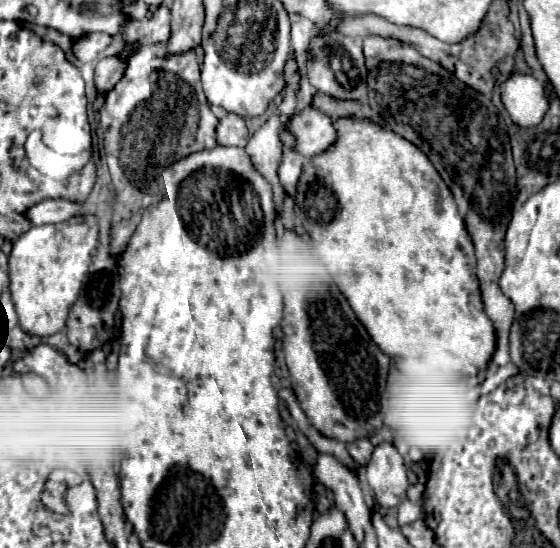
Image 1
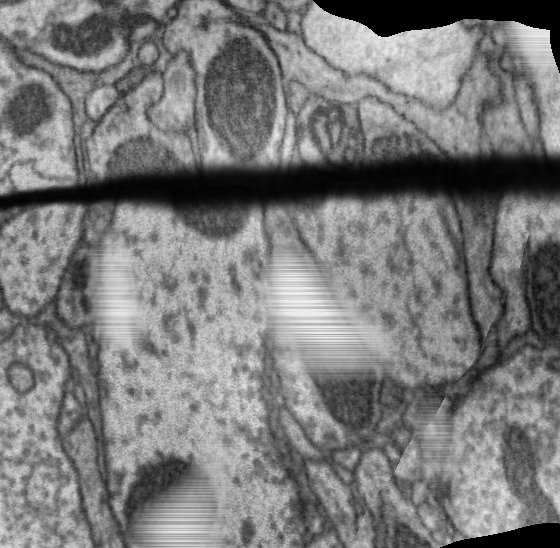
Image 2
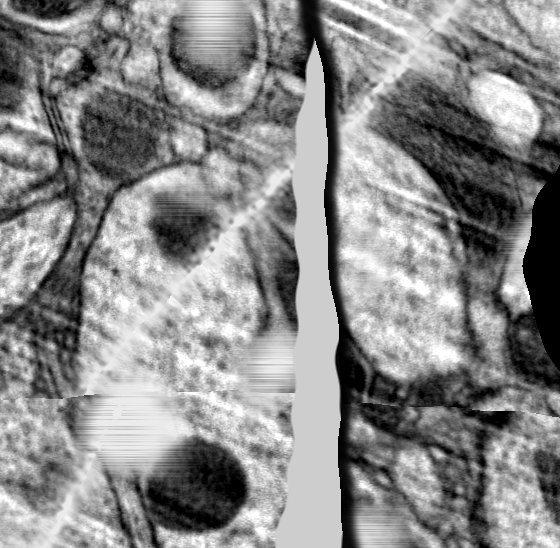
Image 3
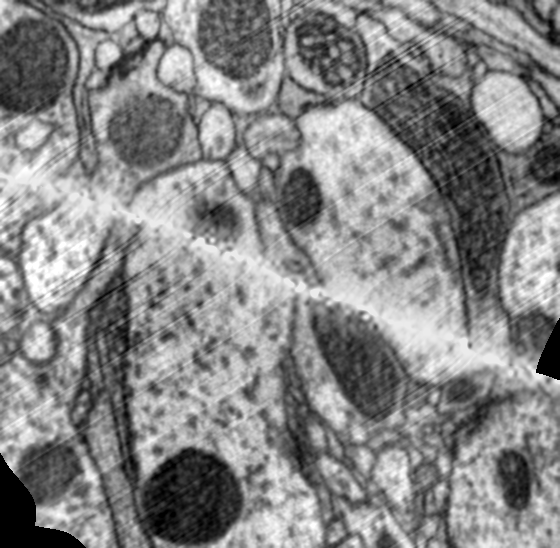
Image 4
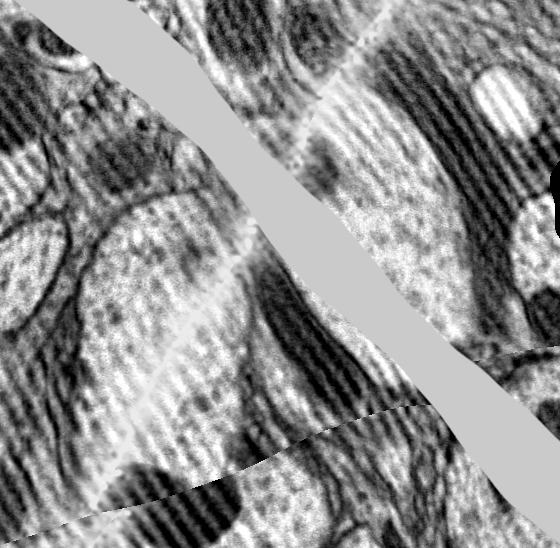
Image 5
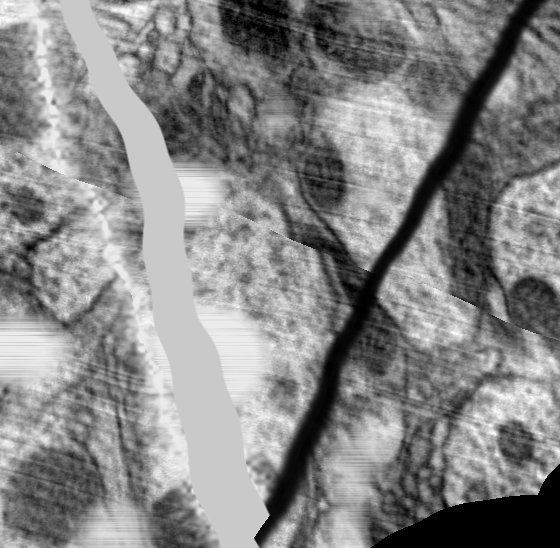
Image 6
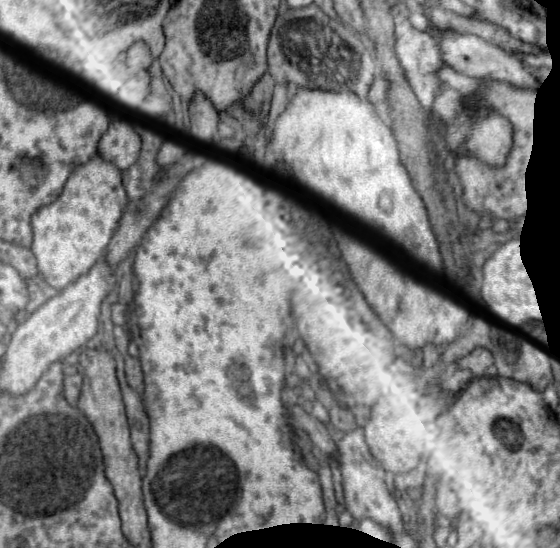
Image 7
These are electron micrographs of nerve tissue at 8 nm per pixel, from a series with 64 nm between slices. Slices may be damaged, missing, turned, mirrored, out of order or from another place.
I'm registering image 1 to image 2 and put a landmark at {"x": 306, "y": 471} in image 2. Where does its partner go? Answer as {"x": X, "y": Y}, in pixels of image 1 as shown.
{"x": 315, "y": 457}

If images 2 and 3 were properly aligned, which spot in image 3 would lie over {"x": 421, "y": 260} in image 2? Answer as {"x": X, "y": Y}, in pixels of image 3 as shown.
{"x": 424, "y": 277}

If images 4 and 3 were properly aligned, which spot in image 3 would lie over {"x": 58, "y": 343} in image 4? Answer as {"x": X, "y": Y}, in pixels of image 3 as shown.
{"x": 6, "y": 343}

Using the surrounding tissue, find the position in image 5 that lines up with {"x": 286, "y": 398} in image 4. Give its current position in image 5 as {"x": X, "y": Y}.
{"x": 248, "y": 407}

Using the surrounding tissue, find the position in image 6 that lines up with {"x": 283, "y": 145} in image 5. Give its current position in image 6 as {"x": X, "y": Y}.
{"x": 304, "y": 143}

